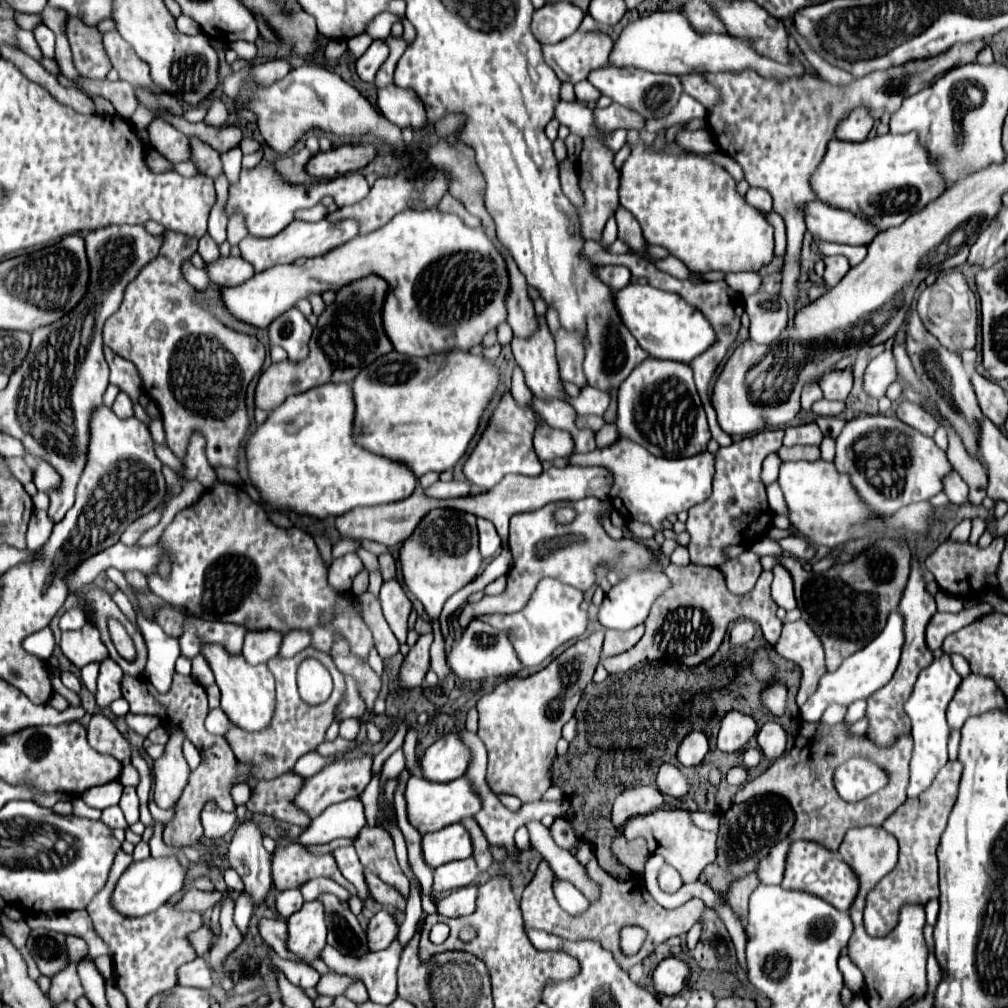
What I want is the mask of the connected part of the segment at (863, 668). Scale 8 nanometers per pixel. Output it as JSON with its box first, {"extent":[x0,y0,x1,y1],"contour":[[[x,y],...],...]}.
{"extent":[801,611,903,721],"contour":[[[893,611],[889,615],[889,621],[885,625],[885,629],[863,649],[859,649],[857,653],[853,653],[851,657],[847,657],[837,671],[827,671],[819,680],[817,691],[807,699],[807,703],[801,707],[801,717],[807,721],[819,721],[823,711],[831,705],[843,705],[849,707],[851,703],[859,701],[859,699],[867,699],[869,695],[873,695],[877,689],[881,689],[883,685],[887,685],[897,669],[899,663],[899,655],[901,655],[901,647],[903,647],[903,617],[899,615],[899,611]]]}

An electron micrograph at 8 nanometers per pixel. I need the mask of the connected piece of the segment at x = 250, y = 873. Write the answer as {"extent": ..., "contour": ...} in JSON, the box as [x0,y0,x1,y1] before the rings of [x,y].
{"extent":[229,821,273,905],"contour":[[[255,821],[237,823],[235,833],[229,843],[231,867],[241,875],[245,891],[253,895],[255,905],[265,899],[273,879],[271,879],[271,855],[261,845],[261,829]]]}

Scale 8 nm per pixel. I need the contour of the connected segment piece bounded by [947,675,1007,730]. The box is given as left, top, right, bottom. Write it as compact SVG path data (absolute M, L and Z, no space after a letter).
M967 675L949 703L947 709L949 727L960 730L969 717L981 715L991 709L1007 709L1001 689L989 677Z

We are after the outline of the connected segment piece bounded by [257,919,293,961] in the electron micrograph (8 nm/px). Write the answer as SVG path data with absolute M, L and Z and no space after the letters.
M261 919L261 921L257 923L257 929L259 929L261 939L263 939L267 945L271 945L279 957L293 961L293 955L291 955L291 953L287 951L287 947L285 947L287 925L285 925L283 919Z

